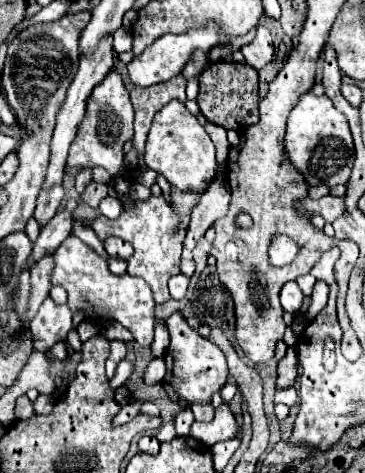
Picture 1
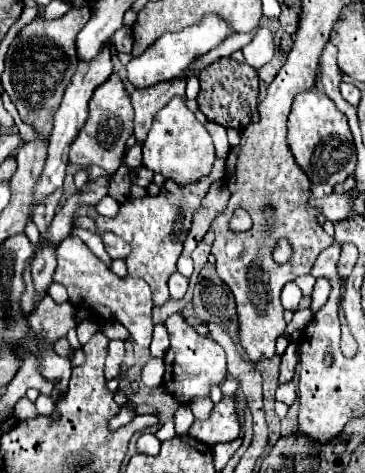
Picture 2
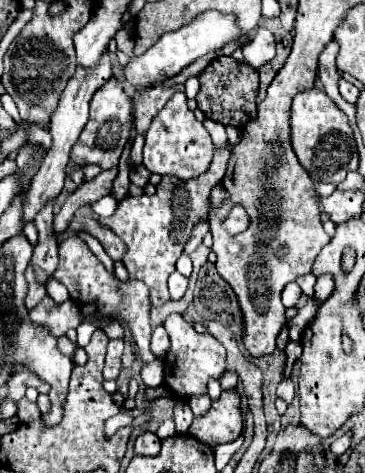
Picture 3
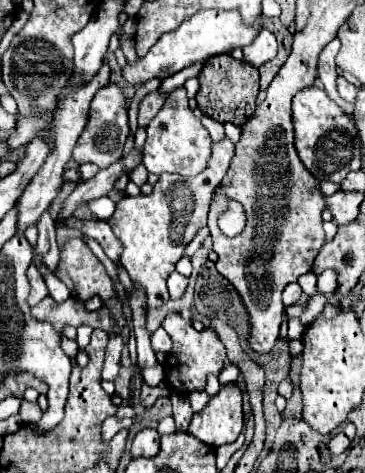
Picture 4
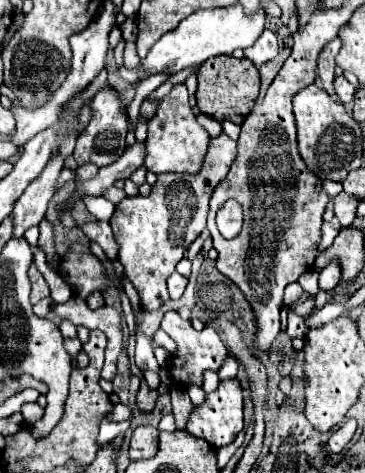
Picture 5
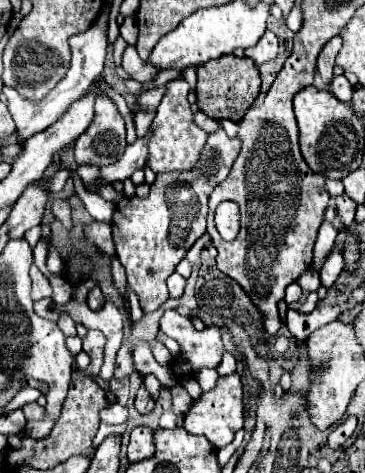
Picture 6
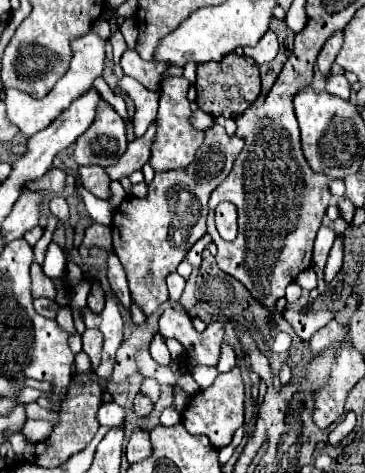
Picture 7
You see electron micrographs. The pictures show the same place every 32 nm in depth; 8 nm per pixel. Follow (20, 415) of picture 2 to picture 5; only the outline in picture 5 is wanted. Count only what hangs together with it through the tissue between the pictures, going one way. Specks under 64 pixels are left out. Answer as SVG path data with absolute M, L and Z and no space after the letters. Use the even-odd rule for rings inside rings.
M34 402L34 404L24 404L20 412L22 412L22 416L24 416L26 424L36 422L36 420L40 420L40 418L44 416L44 408L40 408L36 402Z

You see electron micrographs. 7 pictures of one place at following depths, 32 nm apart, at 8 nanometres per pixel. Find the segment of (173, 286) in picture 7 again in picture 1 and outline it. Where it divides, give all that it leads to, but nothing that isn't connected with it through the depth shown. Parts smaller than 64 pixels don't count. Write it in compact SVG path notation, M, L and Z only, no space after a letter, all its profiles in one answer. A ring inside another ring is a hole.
M176 274L176 276L170 278L168 286L170 286L170 296L172 298L184 298L186 288L188 288L188 278L182 276L182 274Z

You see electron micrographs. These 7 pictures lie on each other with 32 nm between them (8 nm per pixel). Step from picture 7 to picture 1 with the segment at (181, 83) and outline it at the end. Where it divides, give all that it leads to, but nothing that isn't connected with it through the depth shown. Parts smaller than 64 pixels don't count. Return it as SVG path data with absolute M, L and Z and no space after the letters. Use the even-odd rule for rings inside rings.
M172 100L154 116L144 148L144 162L150 170L162 174L176 188L200 190L202 184L214 178L214 168L216 168L214 144L208 132L204 130L204 126L196 120L196 116L188 112L184 102Z

